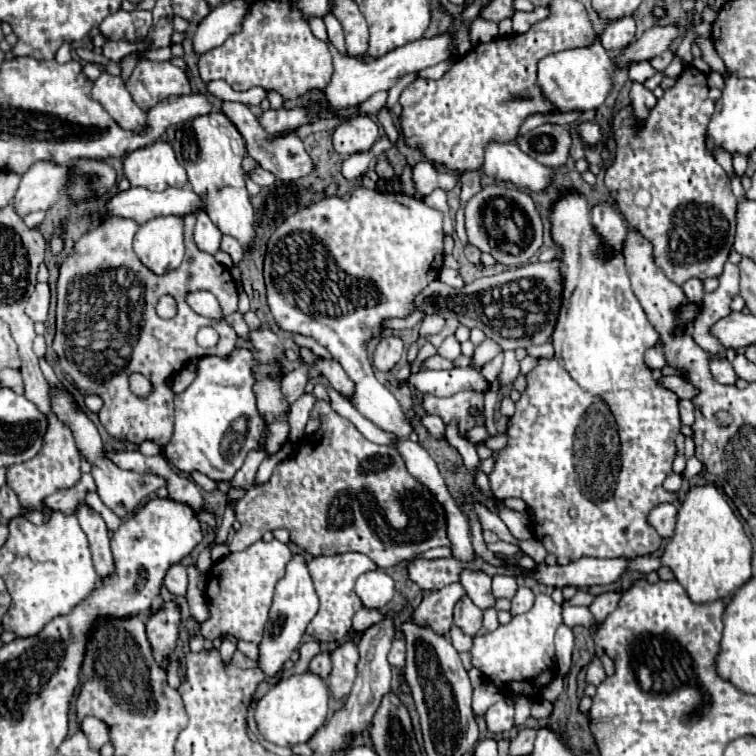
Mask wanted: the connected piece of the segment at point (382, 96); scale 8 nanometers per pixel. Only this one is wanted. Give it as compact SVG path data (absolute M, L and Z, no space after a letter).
M380 91L380 93L376 93L376 95L372 95L368 101L364 101L362 105L360 105L360 109L364 111L364 113L368 113L368 115L378 115L378 111L384 107L384 103L386 103L386 97L388 97L388 93L386 91Z

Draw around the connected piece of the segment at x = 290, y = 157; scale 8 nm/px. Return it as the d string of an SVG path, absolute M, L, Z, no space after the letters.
M222 101L220 105L220 113L224 113L234 125L236 129L240 131L240 135L244 137L246 141L246 151L248 155L266 171L270 171L272 175L276 175L278 179L282 181L294 181L294 179L300 179L304 175L308 175L314 167L312 159L308 157L308 153L304 151L304 145L302 145L302 139L298 137L298 131L296 129L288 129L288 131L282 131L282 133L276 133L276 135L270 135L258 121L258 117L250 111L248 105L244 103L234 103L234 101Z

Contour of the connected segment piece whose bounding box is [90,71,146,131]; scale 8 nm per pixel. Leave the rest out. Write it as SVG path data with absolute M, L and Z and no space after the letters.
M102 71L100 77L92 81L90 97L98 101L122 129L142 131L146 127L146 113L132 101L120 77Z

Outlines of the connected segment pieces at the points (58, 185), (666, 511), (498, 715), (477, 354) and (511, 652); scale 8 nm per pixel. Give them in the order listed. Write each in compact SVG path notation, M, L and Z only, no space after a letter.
M38 161L34 163L20 181L20 187L12 199L14 211L18 215L26 215L40 209L50 209L56 205L58 195L64 193L64 185L68 185L68 173L72 163L56 165L54 161Z
M672 503L658 505L656 509L650 511L648 523L658 531L660 537L670 539L674 533L674 523L676 523L676 507Z
M502 699L498 703L494 703L488 711L486 711L486 723L488 729L494 733L502 733L502 731L510 731L514 727L514 705L510 699Z
M486 339L482 345L478 345L478 347L476 347L476 351L474 351L474 357L472 357L472 363L470 363L470 365L472 365L474 369L478 369L478 371L480 371L480 369L482 369L488 361L492 361L500 351L502 351L502 349L500 349L500 345L496 345L492 339Z
M540 593L540 595L536 595L534 607L528 613L512 617L512 621L508 625L500 625L496 631L492 631L488 635L474 637L474 645L470 649L472 665L476 669L480 669L502 693L522 693L522 695L536 699L540 689L546 683L550 683L554 677L554 633L560 623L562 623L562 607L558 603L554 603L550 595Z

